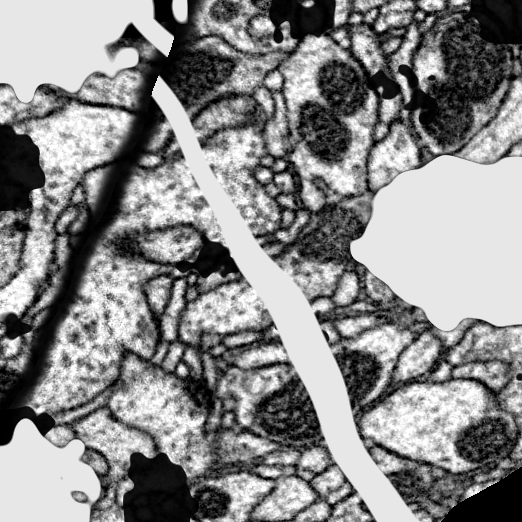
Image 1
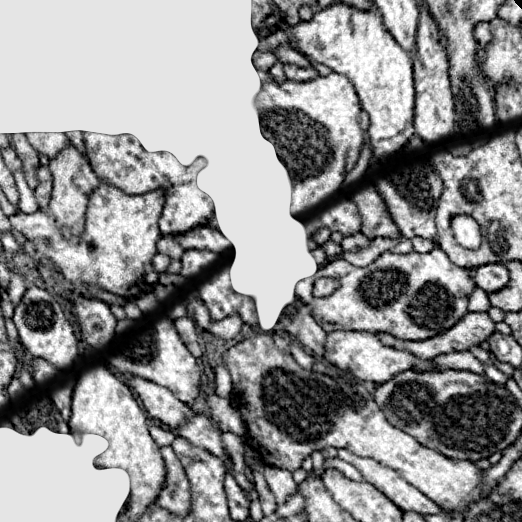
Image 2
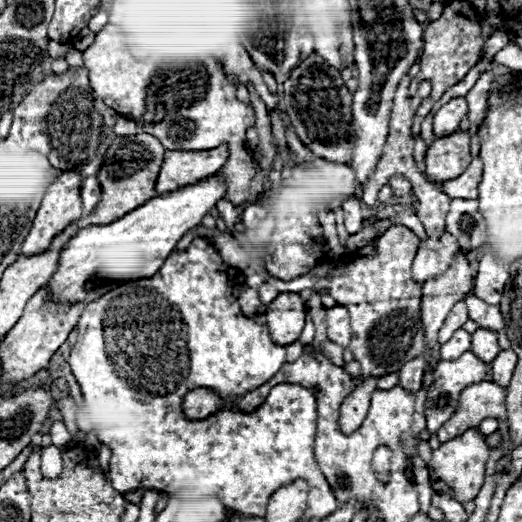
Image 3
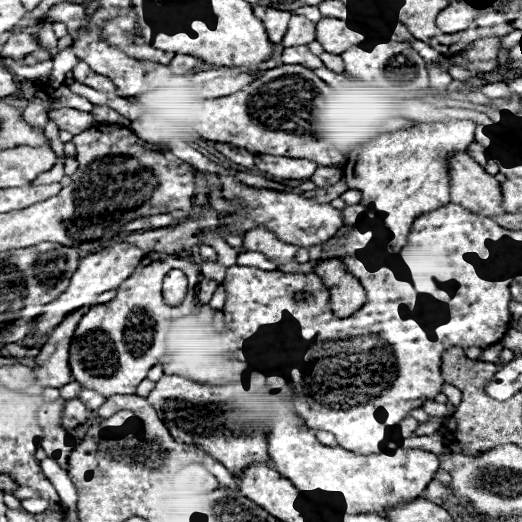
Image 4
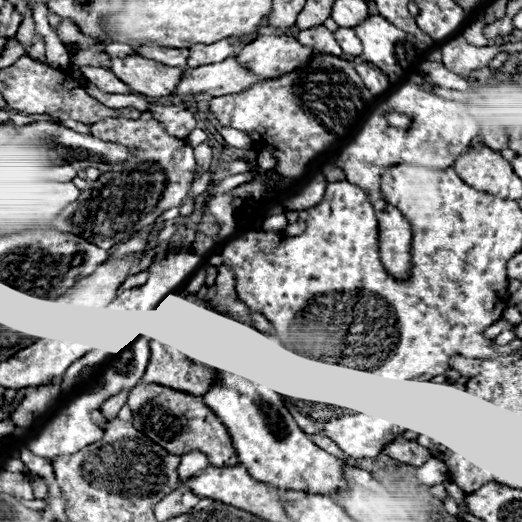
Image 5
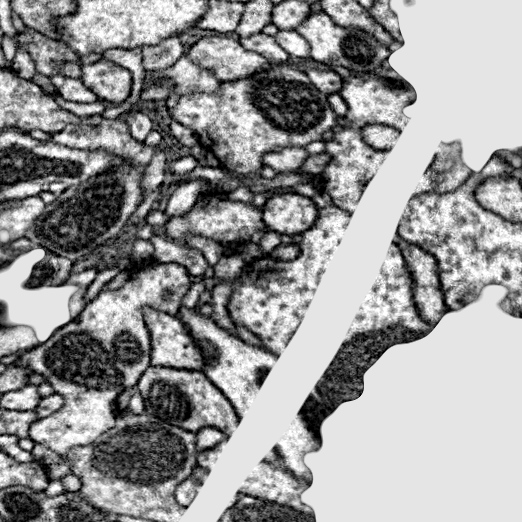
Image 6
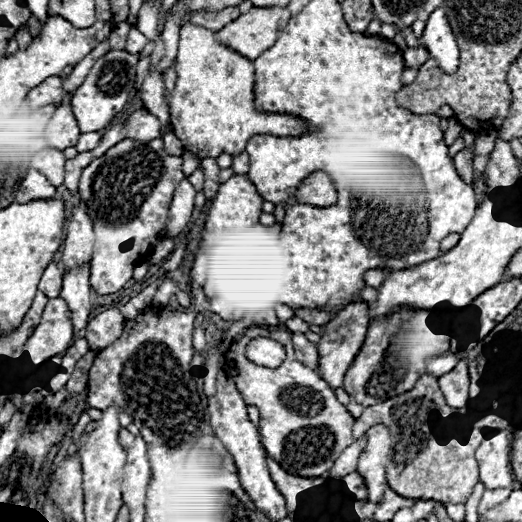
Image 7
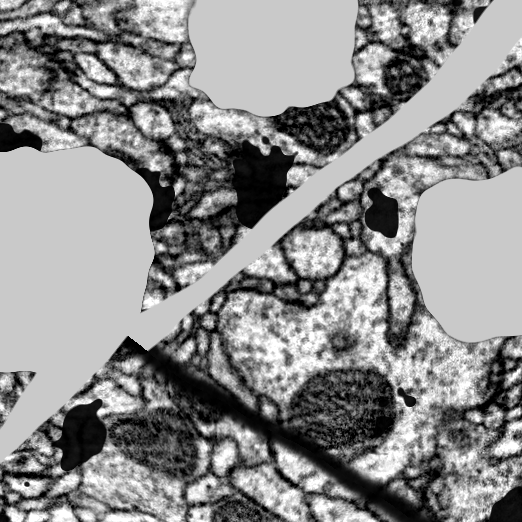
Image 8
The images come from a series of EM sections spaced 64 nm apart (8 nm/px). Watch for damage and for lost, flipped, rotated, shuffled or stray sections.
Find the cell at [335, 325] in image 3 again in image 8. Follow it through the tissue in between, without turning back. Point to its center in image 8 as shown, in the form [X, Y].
[294, 176]

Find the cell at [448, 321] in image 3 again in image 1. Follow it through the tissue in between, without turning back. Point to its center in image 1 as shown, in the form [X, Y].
[315, 459]

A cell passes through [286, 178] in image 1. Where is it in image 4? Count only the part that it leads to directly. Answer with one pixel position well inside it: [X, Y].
[207, 288]

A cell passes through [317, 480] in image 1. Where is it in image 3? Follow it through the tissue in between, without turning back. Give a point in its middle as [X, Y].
[485, 316]

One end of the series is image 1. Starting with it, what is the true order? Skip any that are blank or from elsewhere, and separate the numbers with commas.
1, 2, 4, 7, 8, 5, 6, 3

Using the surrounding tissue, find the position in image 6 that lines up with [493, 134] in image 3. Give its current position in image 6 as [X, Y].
[85, 44]

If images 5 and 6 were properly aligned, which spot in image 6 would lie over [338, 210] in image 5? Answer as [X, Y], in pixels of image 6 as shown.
[328, 231]

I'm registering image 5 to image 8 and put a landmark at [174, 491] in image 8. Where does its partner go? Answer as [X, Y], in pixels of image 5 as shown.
[145, 507]

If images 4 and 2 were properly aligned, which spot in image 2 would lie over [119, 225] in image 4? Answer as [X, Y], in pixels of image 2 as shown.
[323, 372]

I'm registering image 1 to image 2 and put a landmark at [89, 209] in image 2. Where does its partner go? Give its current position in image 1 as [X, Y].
[121, 424]

